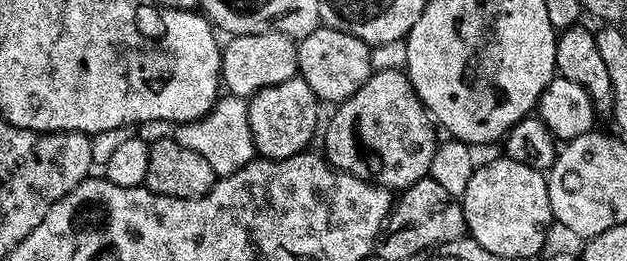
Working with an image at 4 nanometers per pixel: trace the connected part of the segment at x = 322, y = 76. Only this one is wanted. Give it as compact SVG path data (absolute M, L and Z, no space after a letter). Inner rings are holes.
M322 25L297 42L297 73L322 103L346 102L374 73L370 45L342 30Z

